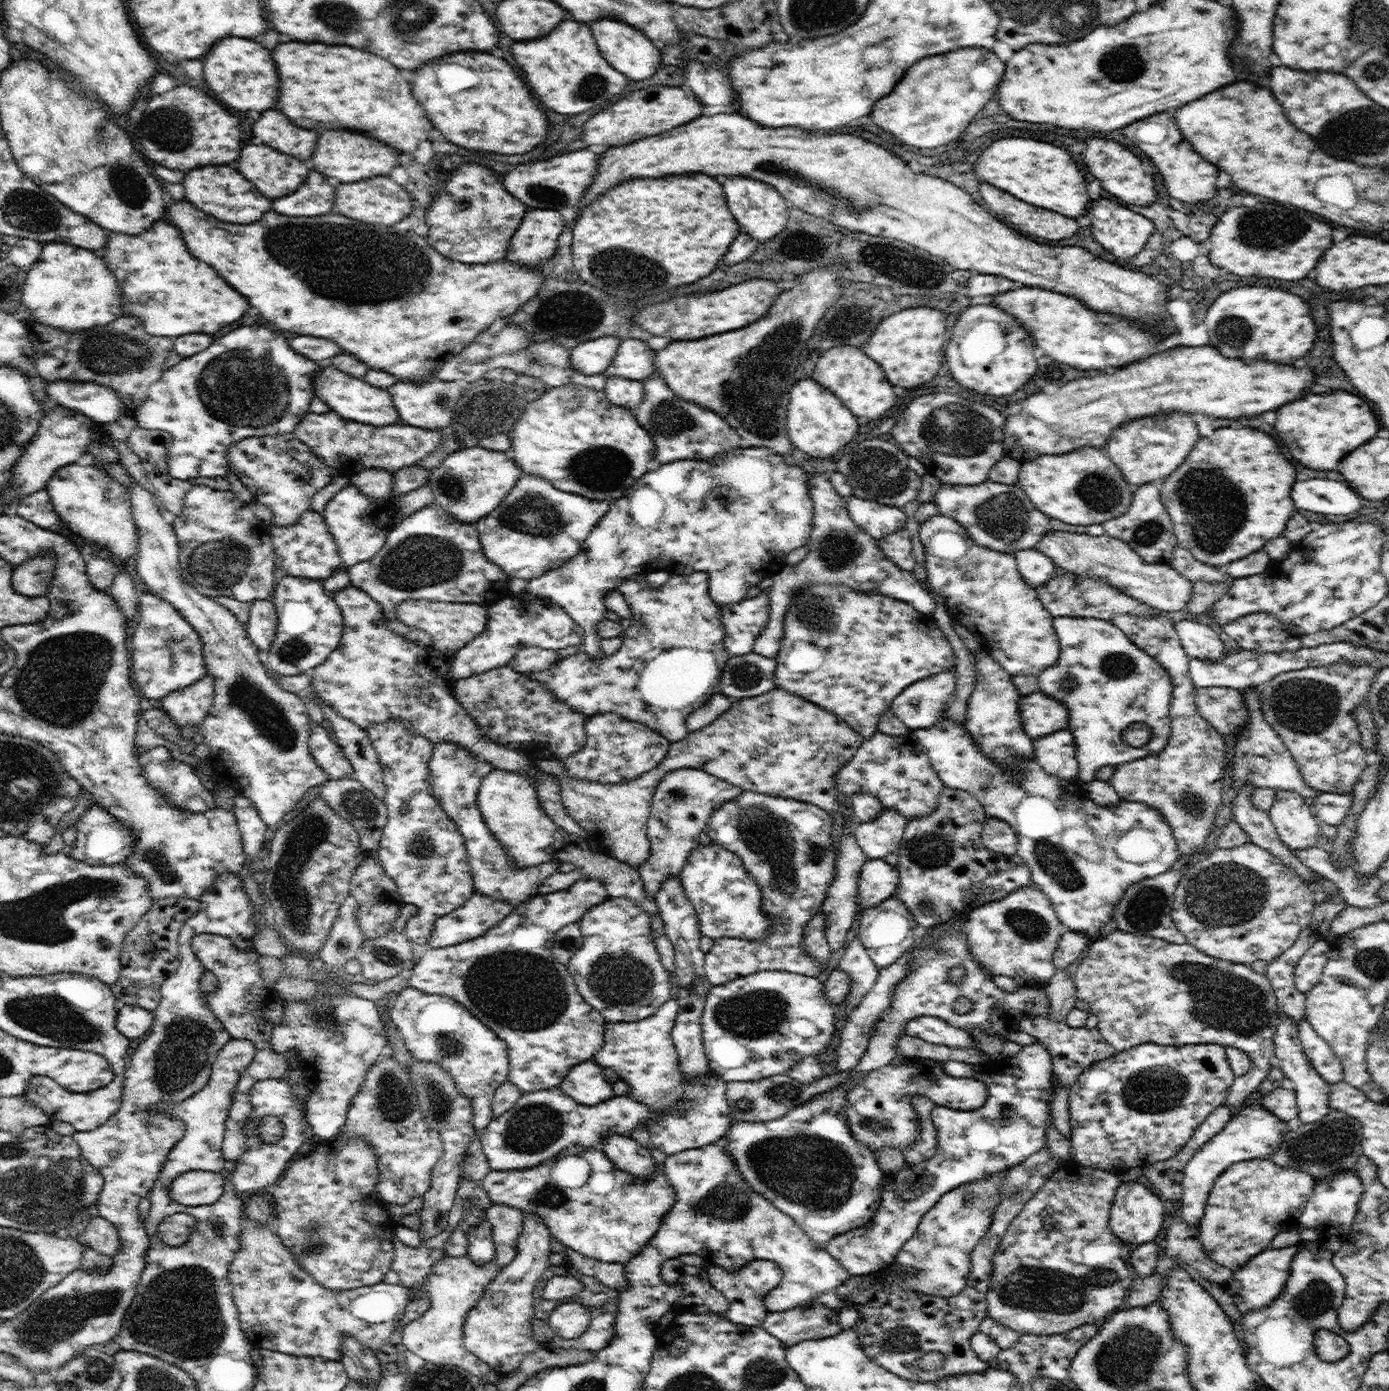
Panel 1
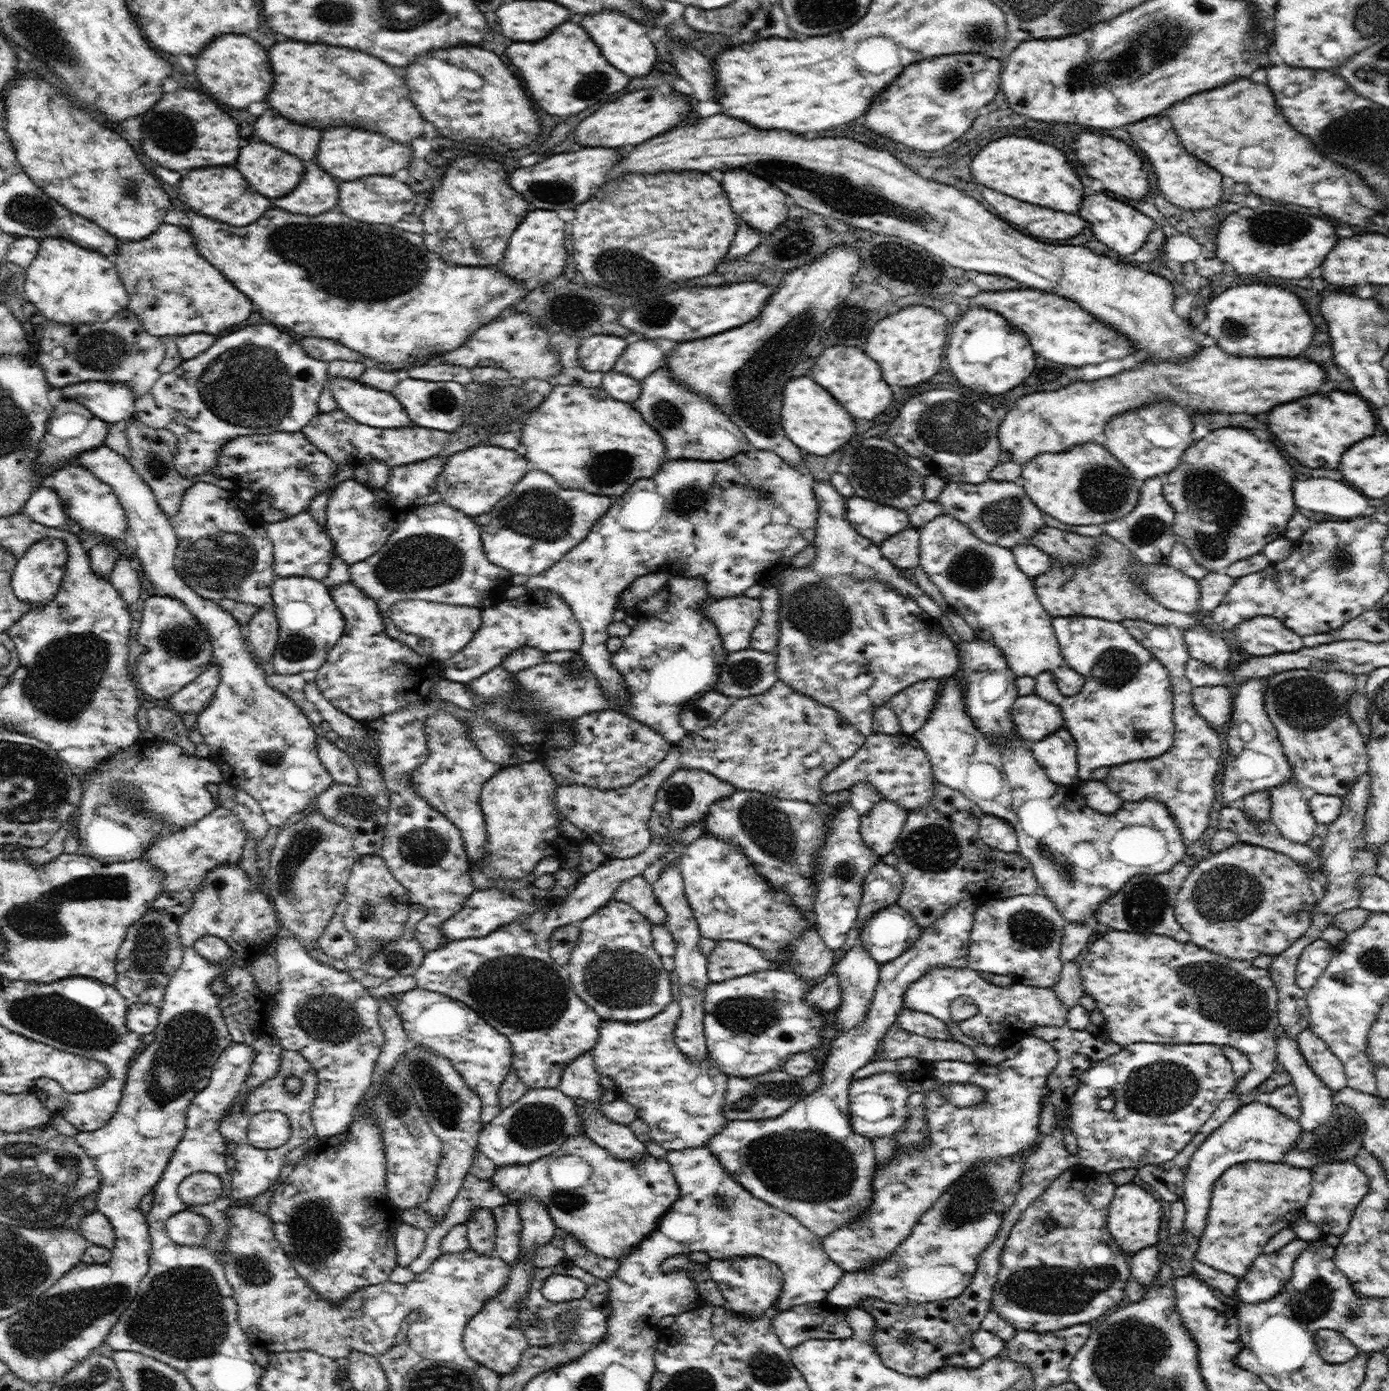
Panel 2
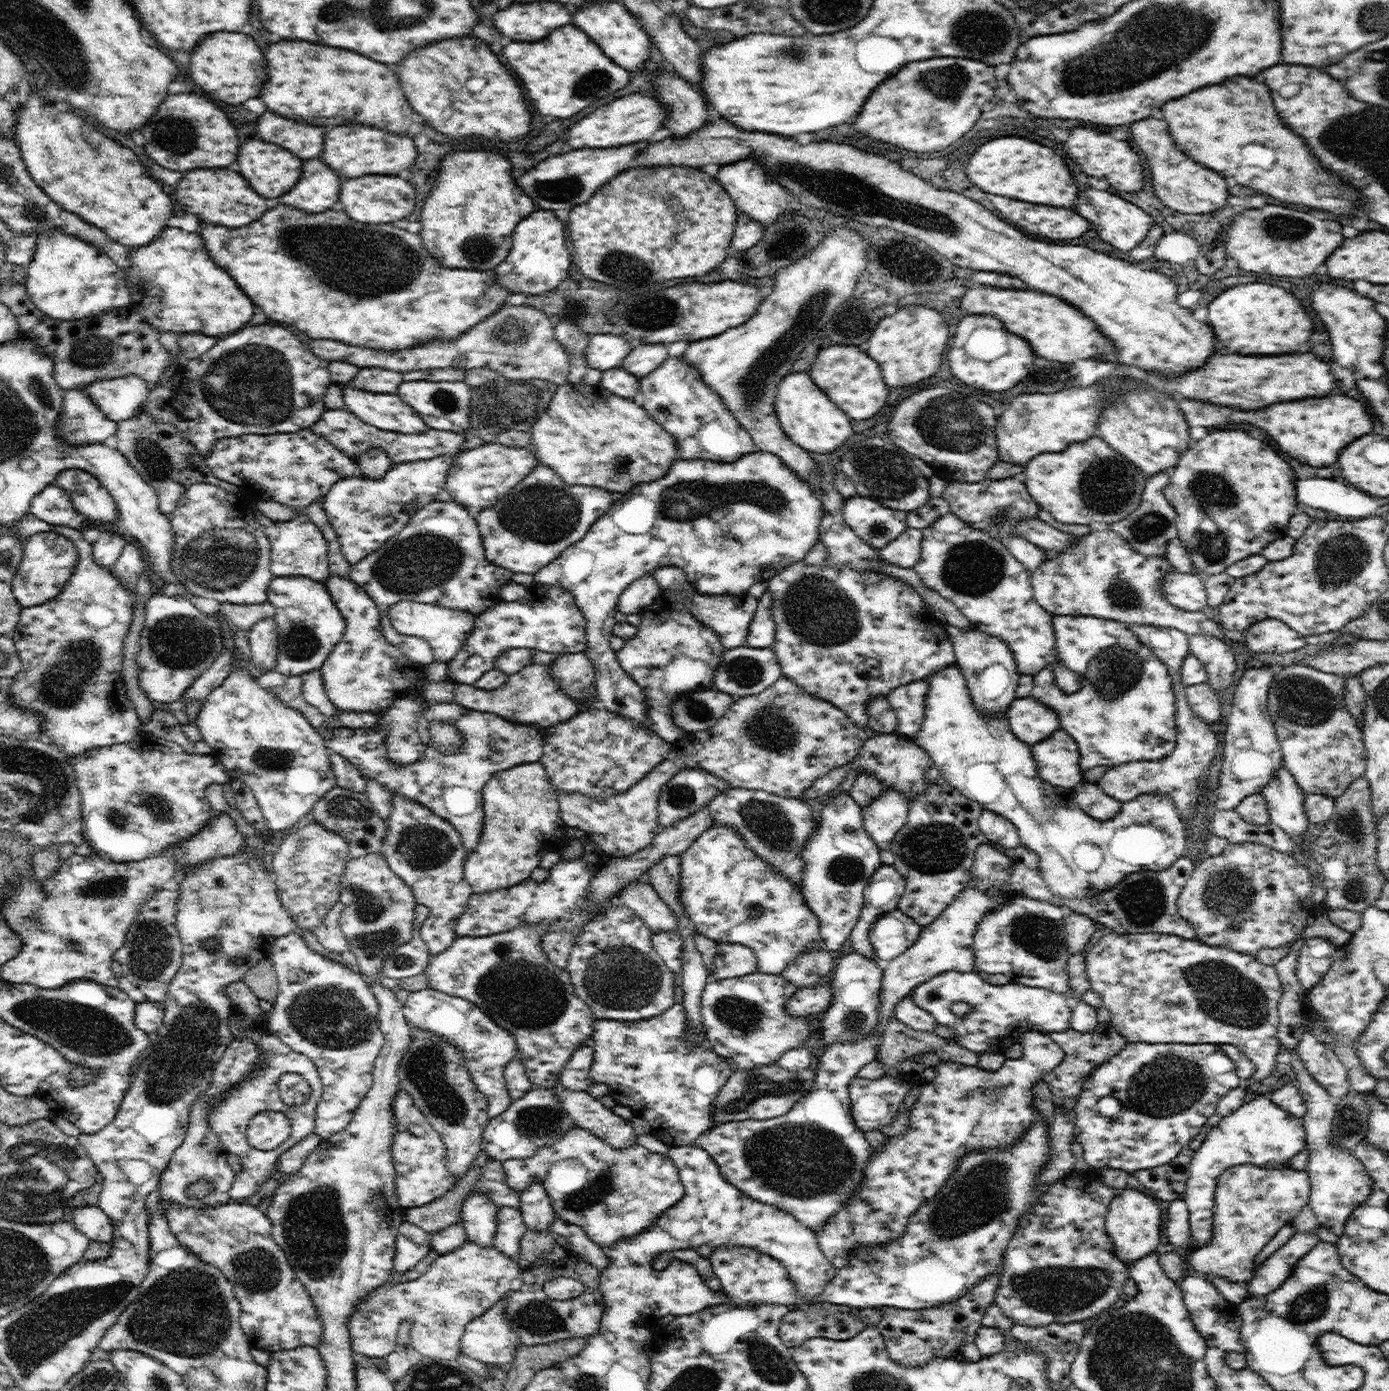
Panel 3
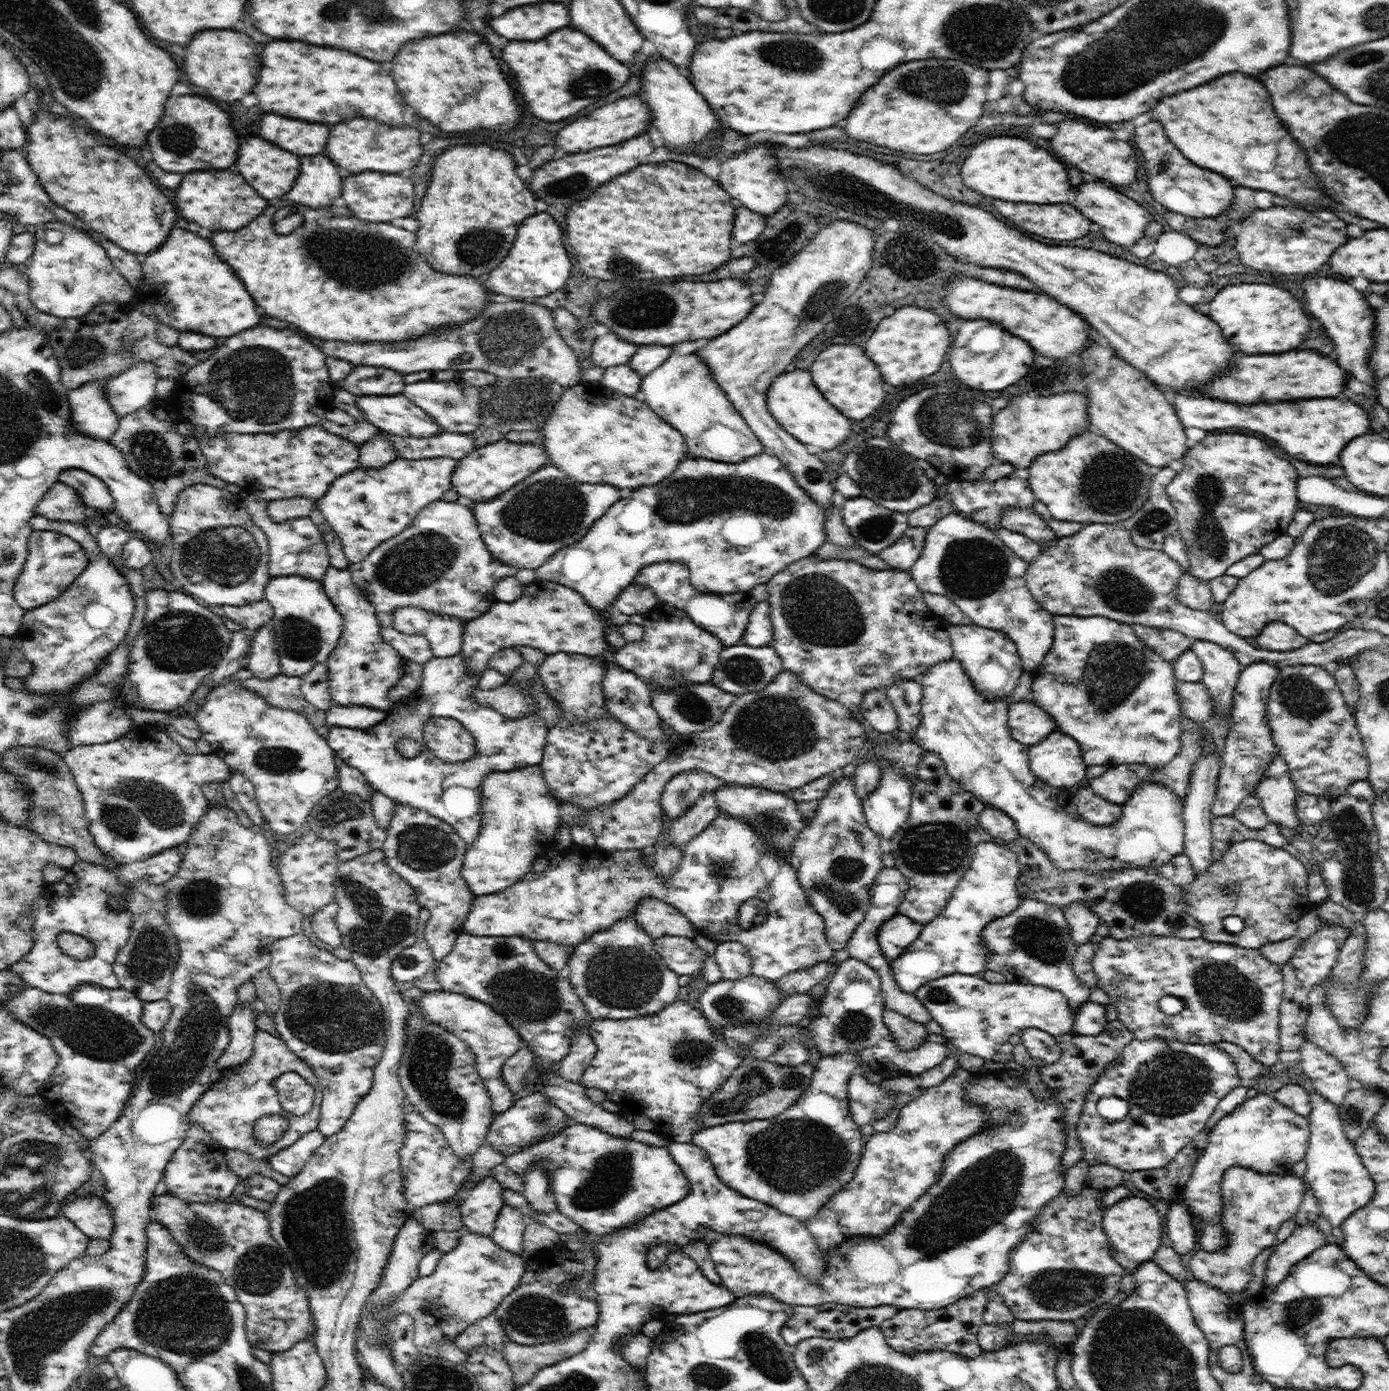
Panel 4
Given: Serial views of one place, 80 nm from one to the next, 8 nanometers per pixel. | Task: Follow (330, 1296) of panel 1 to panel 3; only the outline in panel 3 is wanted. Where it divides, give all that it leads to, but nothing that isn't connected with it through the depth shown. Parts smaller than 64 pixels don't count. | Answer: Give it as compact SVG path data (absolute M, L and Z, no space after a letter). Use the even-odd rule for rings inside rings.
M229 1202L219 1207L200 1207L170 1203L165 1212L170 1232L187 1246L202 1262L214 1265L232 1284L235 1297L240 1303L242 1312L239 1321L249 1338L251 1347L269 1350L270 1352L285 1351L299 1346L318 1348L322 1340L322 1321L315 1309L314 1301L300 1280L296 1278L284 1251L272 1238L270 1219L258 1209L243 1203ZM467 1238L467 1241L455 1251L446 1254L439 1253L430 1265L428 1272L420 1278L402 1281L392 1286L378 1286L358 1303L349 1318L353 1353L365 1354L371 1360L383 1359L395 1349L399 1324L402 1321L411 1320L411 1343L421 1355L438 1360L456 1361L462 1354L460 1339L466 1325L482 1316L495 1304L503 1302L518 1284L523 1271L524 1269L518 1265L516 1260L506 1256L496 1247L485 1249Z

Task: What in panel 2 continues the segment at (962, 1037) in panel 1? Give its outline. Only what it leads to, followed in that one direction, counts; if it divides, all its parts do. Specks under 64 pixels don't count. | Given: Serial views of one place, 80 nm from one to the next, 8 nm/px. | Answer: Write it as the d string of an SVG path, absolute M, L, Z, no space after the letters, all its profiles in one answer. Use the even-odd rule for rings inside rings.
M906 1007L903 1009L904 1010L901 1010L897 1017L897 1022L903 1030L931 1039L956 1041L953 1040L953 1038L951 1038L951 1034L949 1034L948 1024L941 1022L938 1018L935 1018L930 1014L914 1012L914 1010L908 1010Z

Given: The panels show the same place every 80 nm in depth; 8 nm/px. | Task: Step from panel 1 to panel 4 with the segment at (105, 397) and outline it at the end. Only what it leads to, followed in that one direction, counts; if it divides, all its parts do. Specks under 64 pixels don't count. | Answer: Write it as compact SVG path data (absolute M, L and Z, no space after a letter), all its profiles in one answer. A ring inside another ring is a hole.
M142 361L107 379L105 395L120 417L155 401L155 384L161 378L154 363Z

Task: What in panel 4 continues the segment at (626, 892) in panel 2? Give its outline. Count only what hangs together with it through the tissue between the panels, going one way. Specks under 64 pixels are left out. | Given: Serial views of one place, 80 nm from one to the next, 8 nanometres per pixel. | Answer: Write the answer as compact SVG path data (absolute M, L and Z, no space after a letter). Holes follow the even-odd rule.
M653 896L639 900L634 915L653 940L663 936L683 936L694 940L699 935L695 925L675 906Z

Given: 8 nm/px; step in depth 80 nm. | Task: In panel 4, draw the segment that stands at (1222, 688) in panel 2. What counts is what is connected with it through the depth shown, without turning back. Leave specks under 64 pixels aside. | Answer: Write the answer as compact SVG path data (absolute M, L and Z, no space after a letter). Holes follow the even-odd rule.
M1177 681L1177 695L1181 710L1187 718L1201 723L1214 716L1212 697L1201 681Z

